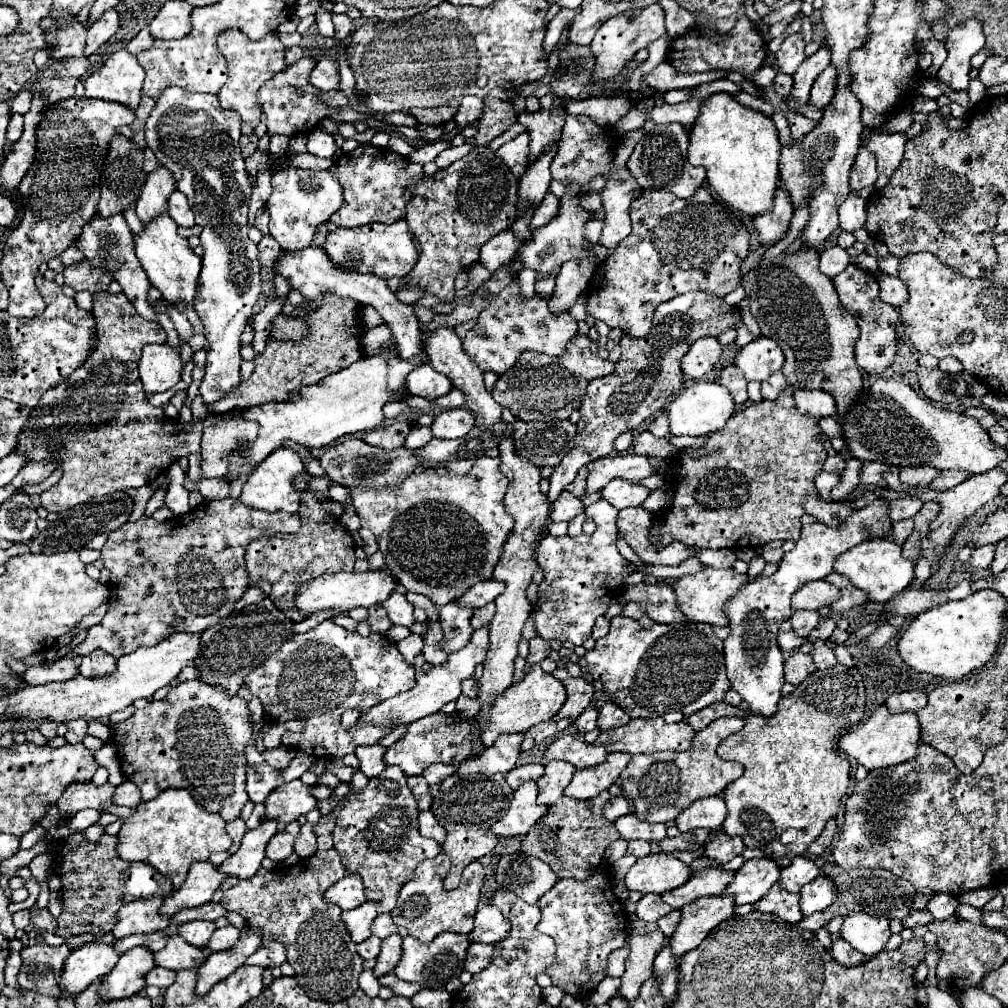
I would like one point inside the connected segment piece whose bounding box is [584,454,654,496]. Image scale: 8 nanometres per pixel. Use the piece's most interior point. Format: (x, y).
(632, 468)

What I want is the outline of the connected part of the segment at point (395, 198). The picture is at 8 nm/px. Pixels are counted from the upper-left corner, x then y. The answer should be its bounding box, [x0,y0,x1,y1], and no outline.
[332,144,424,228]

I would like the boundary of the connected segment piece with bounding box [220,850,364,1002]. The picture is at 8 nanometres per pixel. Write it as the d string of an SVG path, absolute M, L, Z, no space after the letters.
M318 850L294 866L278 866L274 870L260 868L254 878L240 880L234 888L226 890L220 900L226 910L244 916L248 928L262 934L262 944L266 938L280 942L286 948L288 964L296 970L300 988L308 998L322 1002L342 1002L350 998L358 990L358 976L364 962L340 922L342 910L324 902L324 892L340 878L344 878L344 866L338 852Z

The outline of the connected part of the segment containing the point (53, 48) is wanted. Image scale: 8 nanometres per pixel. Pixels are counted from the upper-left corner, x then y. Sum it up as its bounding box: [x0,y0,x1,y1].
[40,10,86,58]

